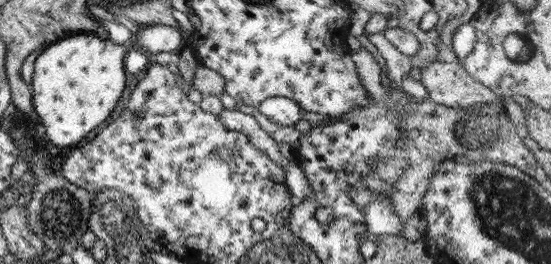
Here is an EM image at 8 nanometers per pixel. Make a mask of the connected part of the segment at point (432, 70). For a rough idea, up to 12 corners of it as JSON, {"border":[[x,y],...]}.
{"border":[[458,61],[420,69],[429,102],[473,110],[500,97]]}

